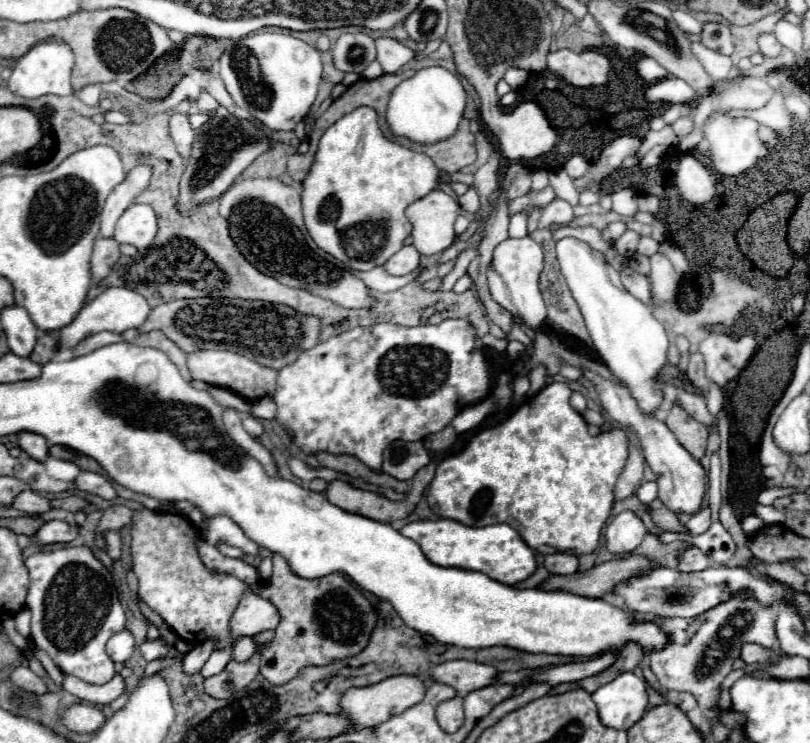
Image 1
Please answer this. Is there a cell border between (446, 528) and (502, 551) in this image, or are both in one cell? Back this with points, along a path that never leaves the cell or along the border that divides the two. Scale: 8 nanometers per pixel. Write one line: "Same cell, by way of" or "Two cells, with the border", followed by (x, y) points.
Same cell, by way of (476, 553)

